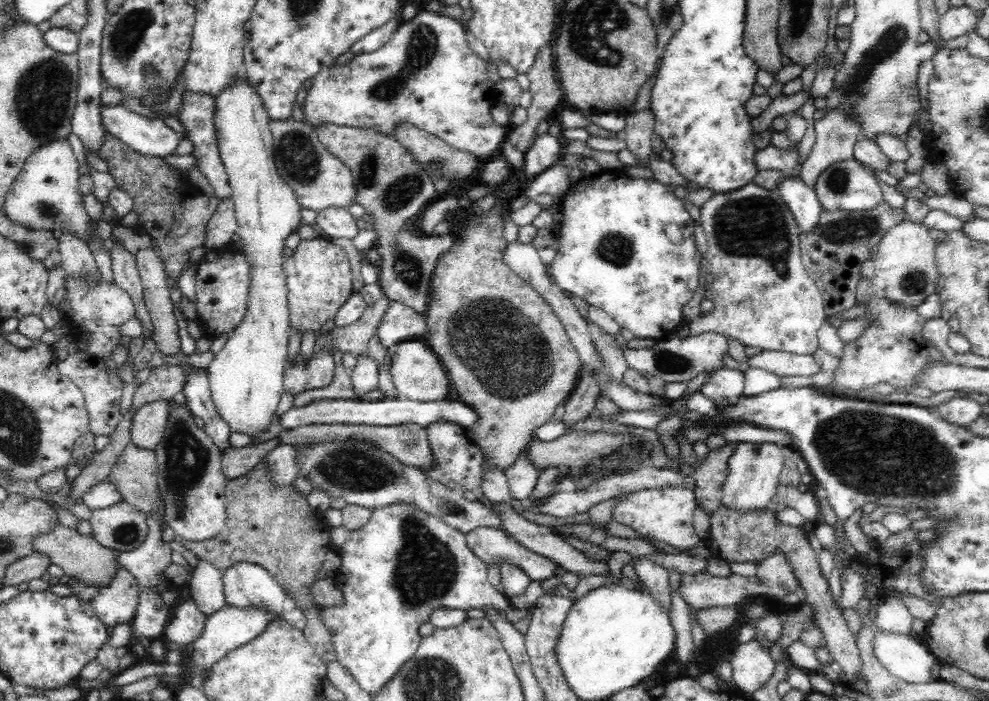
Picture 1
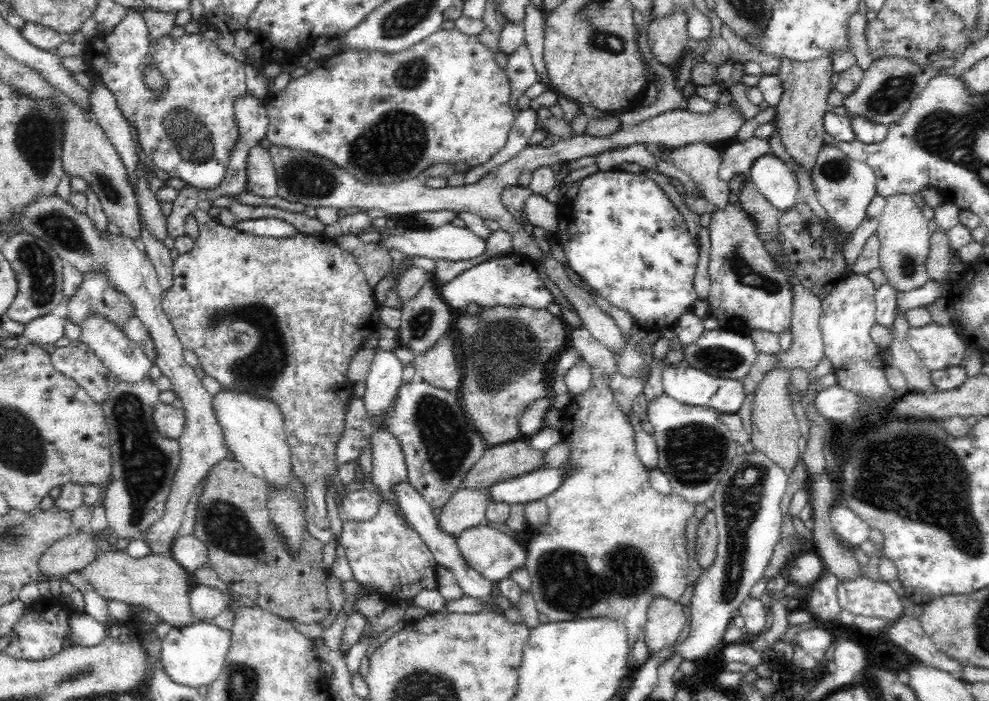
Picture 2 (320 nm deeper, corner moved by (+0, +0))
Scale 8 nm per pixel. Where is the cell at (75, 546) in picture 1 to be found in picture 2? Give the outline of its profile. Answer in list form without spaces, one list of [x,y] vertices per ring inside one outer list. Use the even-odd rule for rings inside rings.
[[[109,551],[105,554],[97,554],[96,560],[92,564],[88,564],[81,570],[81,574],[88,579],[90,586],[102,598],[106,600],[120,600],[126,604],[138,604],[148,610],[152,610],[162,622],[168,622],[173,627],[185,627],[196,622],[201,622],[195,618],[192,609],[190,608],[190,574],[178,565],[178,562],[170,557],[157,557],[156,555],[148,555],[145,558],[135,560],[128,553],[122,551]]]

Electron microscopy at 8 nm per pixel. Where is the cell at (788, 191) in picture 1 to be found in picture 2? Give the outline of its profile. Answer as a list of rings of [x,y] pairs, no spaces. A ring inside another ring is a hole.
[[[762,154],[750,166],[750,180],[779,210],[788,210],[796,202],[798,181],[796,173],[786,161],[774,154]]]

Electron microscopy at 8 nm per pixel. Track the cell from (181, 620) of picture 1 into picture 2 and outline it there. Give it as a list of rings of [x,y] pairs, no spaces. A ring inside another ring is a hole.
[[[199,584],[189,594],[190,608],[201,622],[212,620],[227,606],[227,598],[219,589]]]

